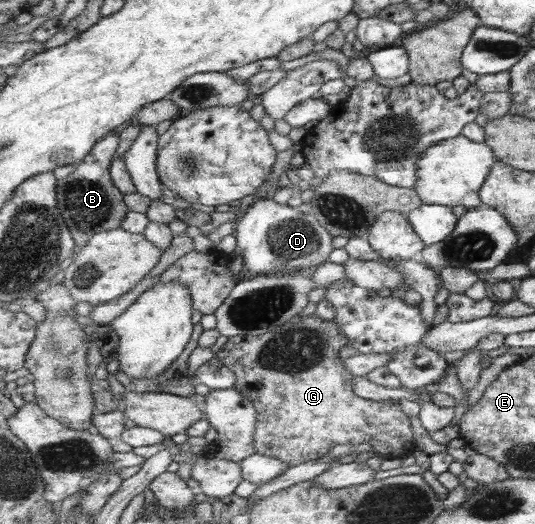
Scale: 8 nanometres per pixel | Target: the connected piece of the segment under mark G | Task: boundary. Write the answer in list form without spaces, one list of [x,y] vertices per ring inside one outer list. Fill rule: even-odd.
[[[296,315],[291,321],[278,325],[275,329],[269,331],[269,333],[263,335],[251,335],[243,334],[236,335],[235,337],[228,338],[227,343],[216,353],[216,357],[232,372],[236,372],[238,375],[238,383],[235,388],[238,388],[243,395],[248,396],[256,404],[258,411],[260,412],[257,429],[256,429],[256,448],[257,454],[268,455],[272,458],[281,459],[285,463],[291,466],[298,466],[301,463],[307,463],[319,458],[325,458],[331,454],[331,451],[335,447],[341,444],[360,444],[370,443],[374,447],[372,455],[380,456],[381,458],[404,458],[409,455],[414,455],[416,449],[413,448],[413,429],[411,429],[411,419],[409,415],[403,411],[403,407],[397,400],[385,400],[385,401],[372,401],[369,399],[363,399],[360,395],[356,394],[353,389],[354,376],[351,372],[348,372],[343,366],[343,359],[341,359],[341,349],[348,345],[349,338],[341,331],[340,325],[335,320],[320,319],[316,316],[301,316]]]

